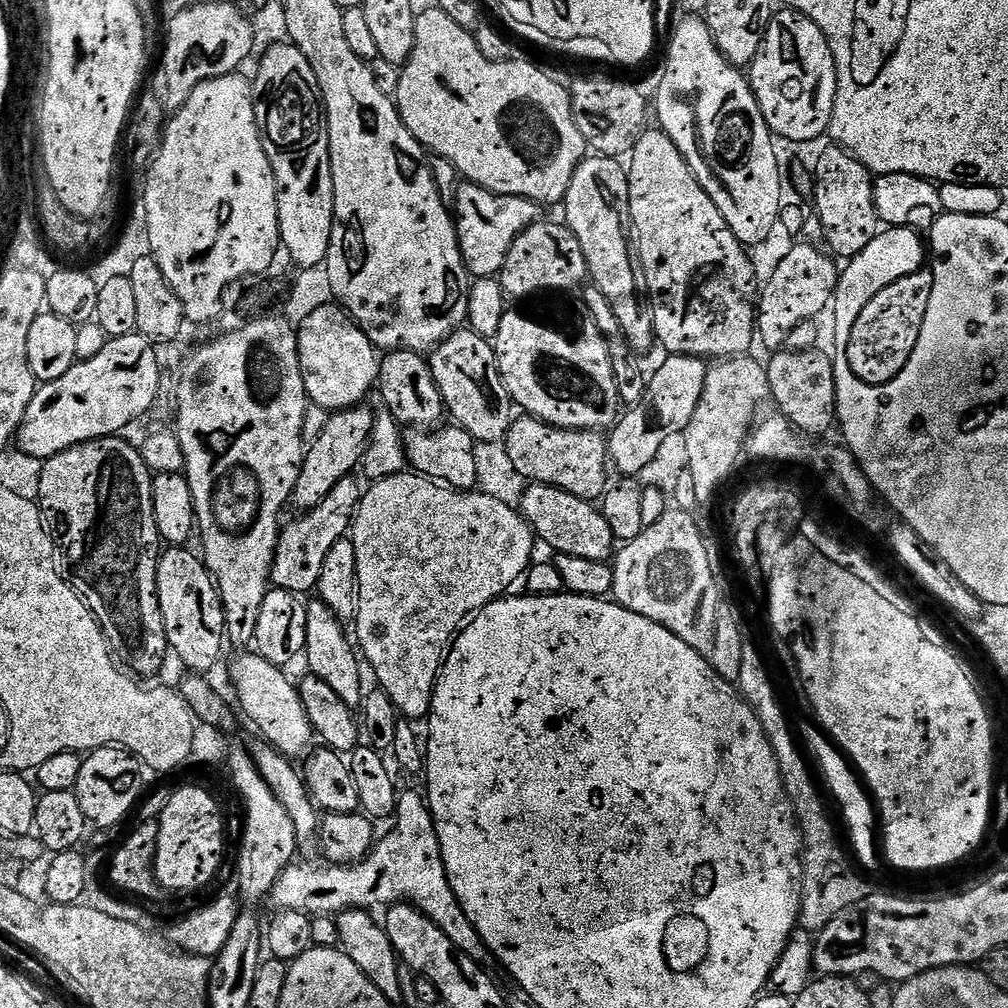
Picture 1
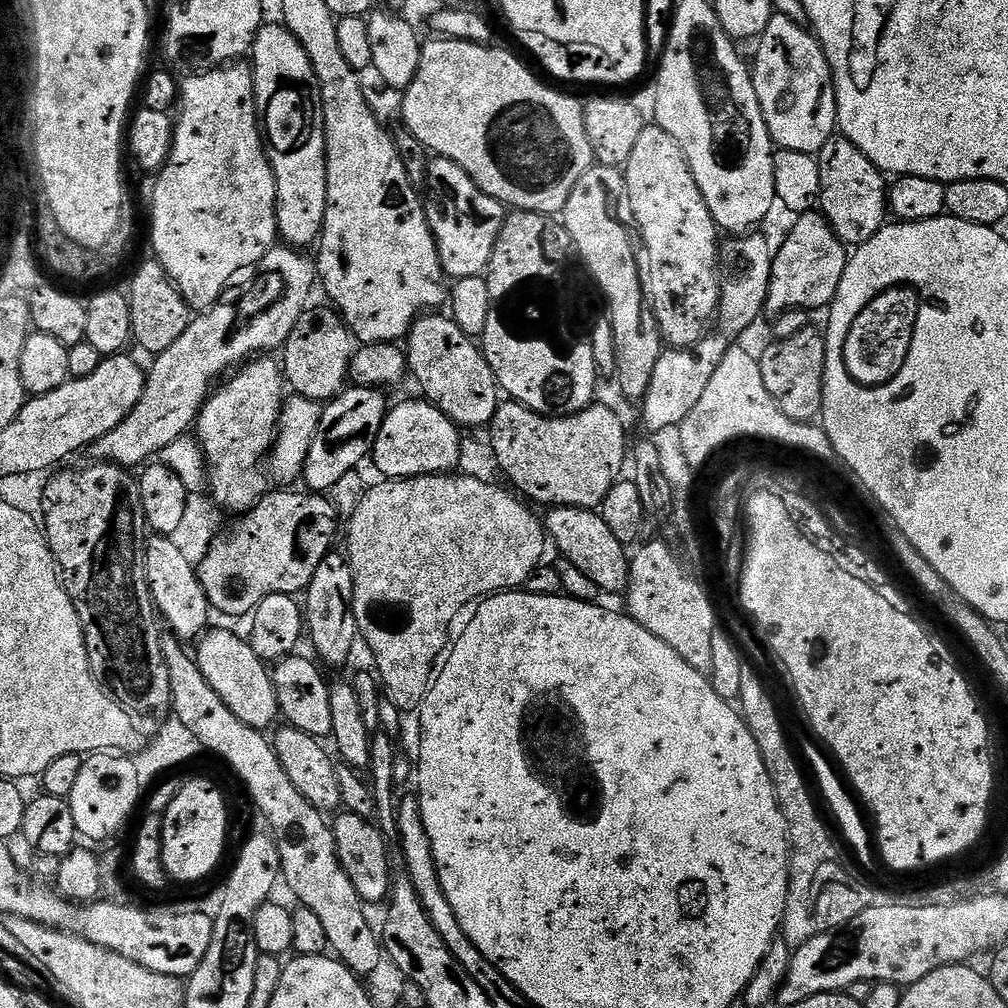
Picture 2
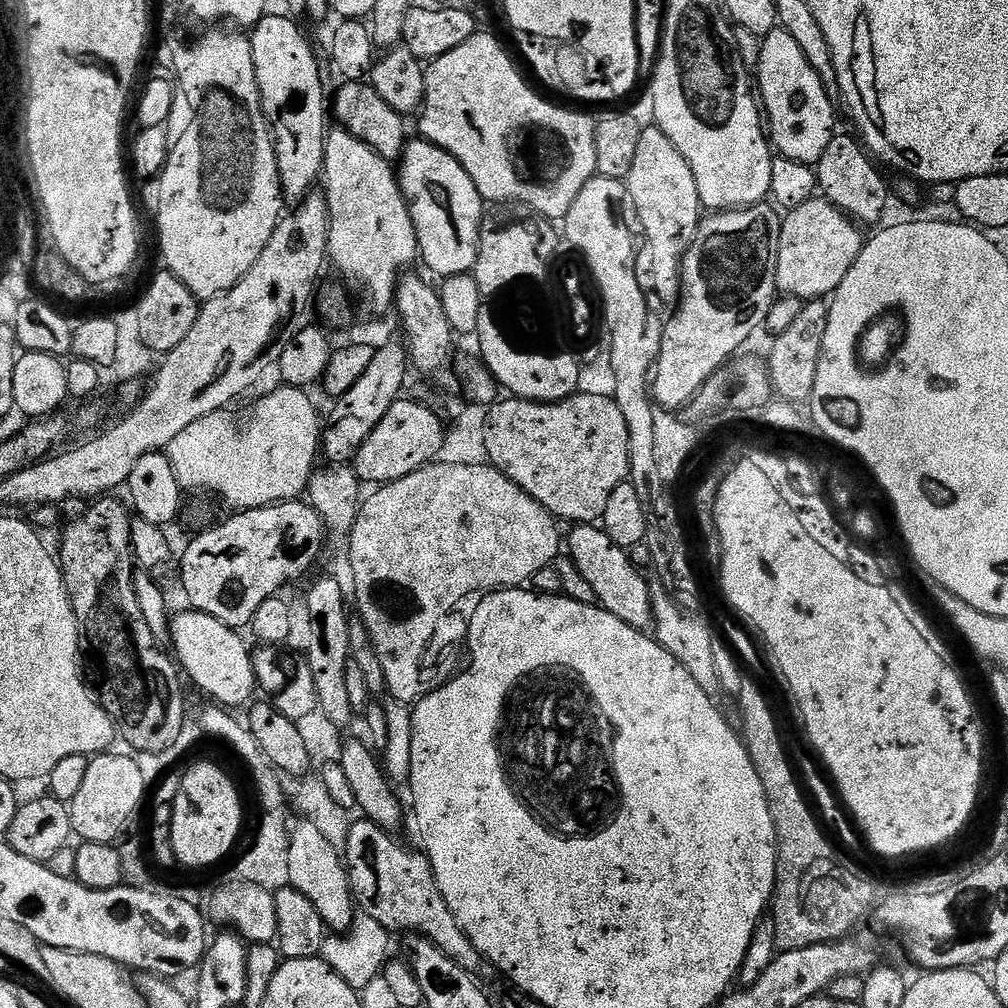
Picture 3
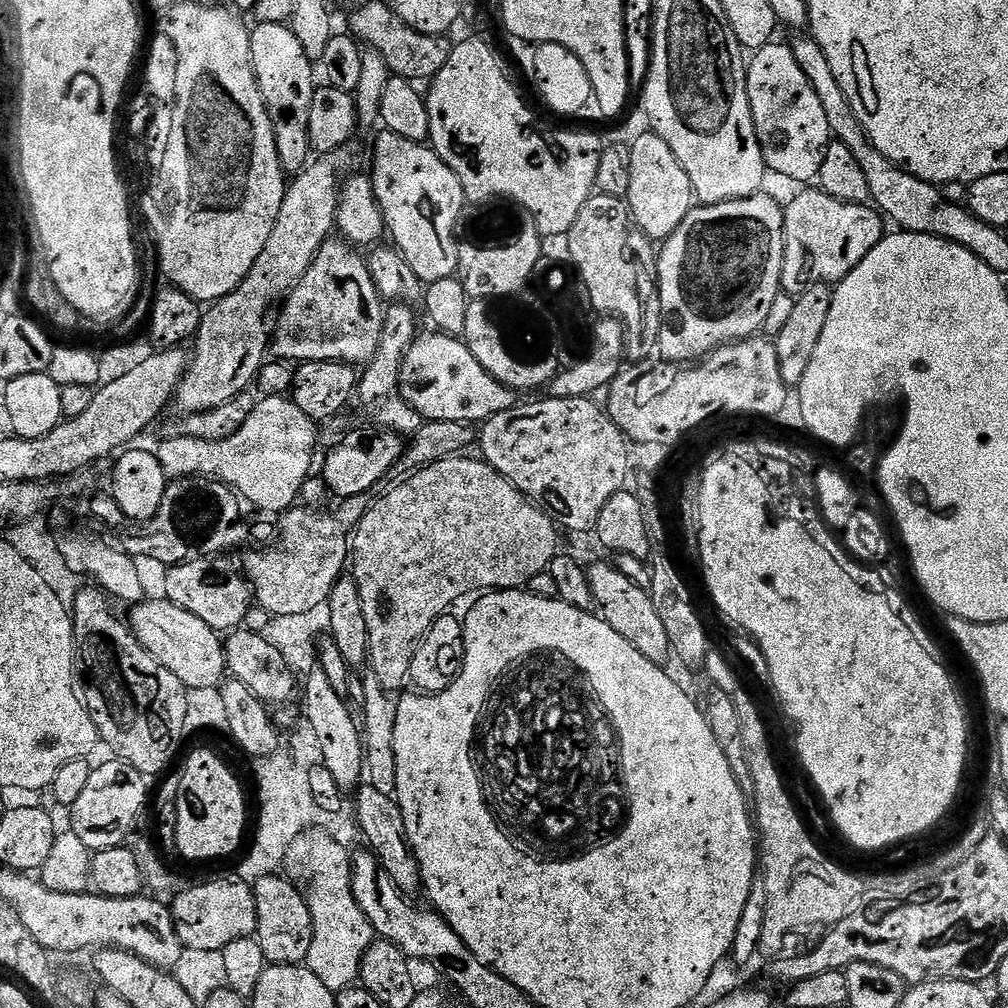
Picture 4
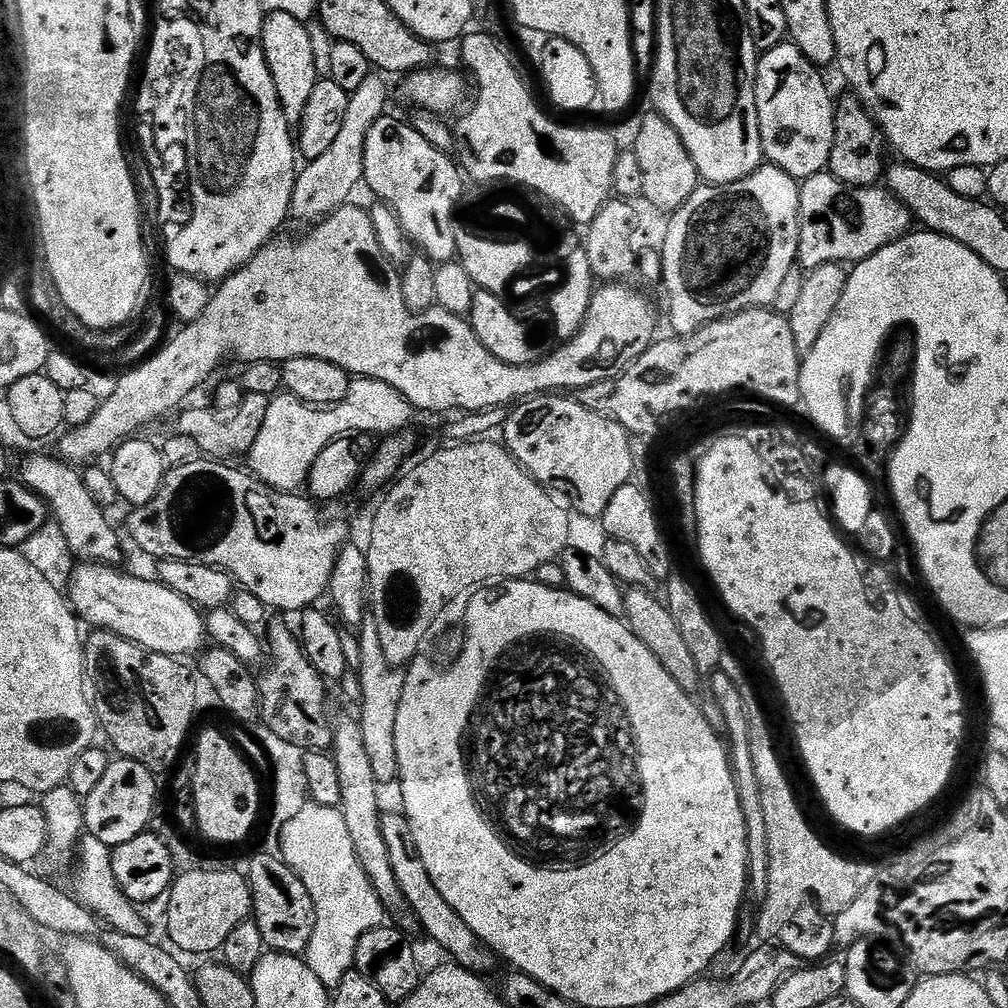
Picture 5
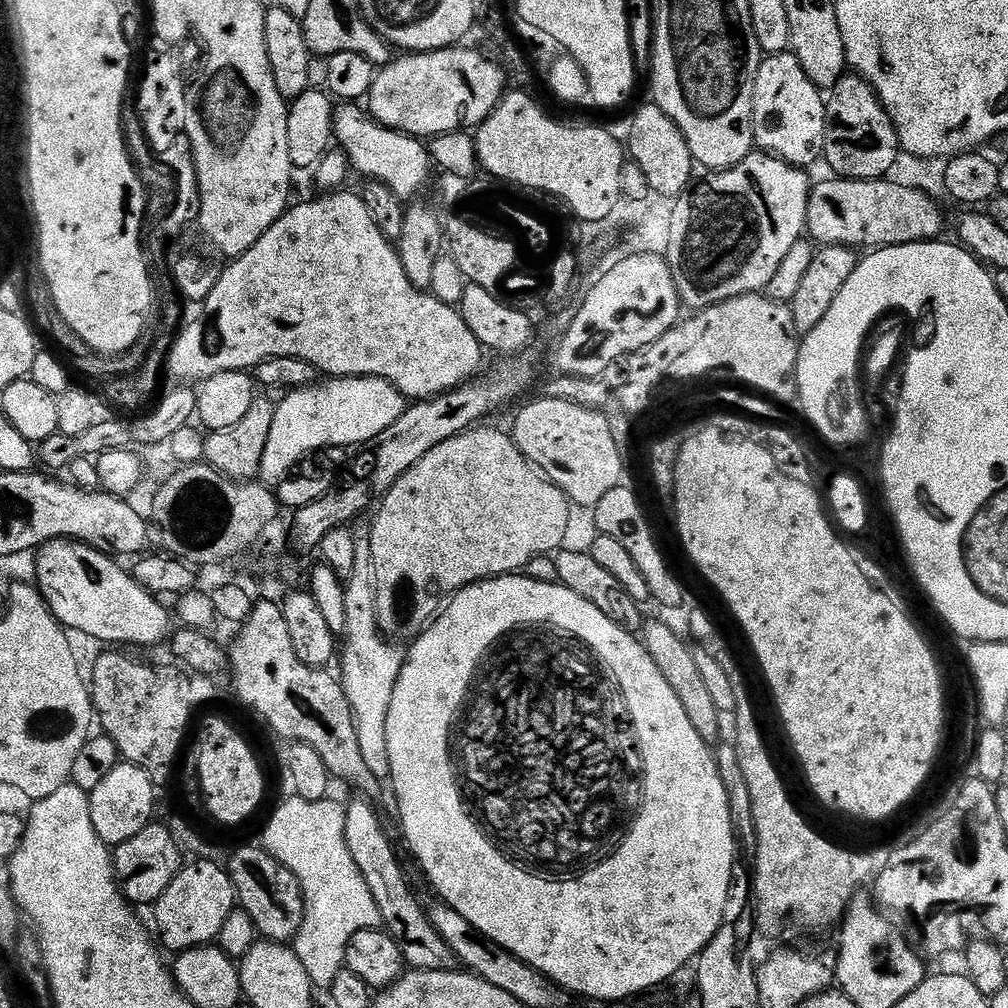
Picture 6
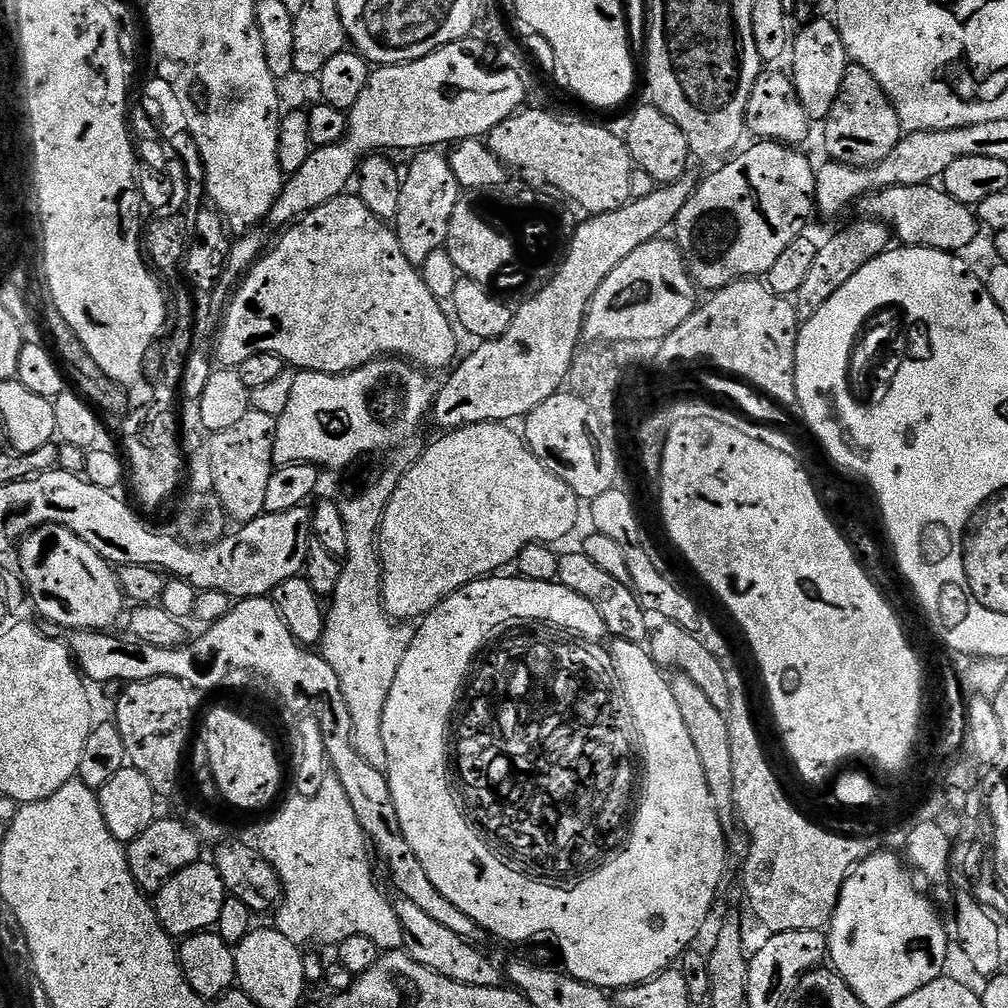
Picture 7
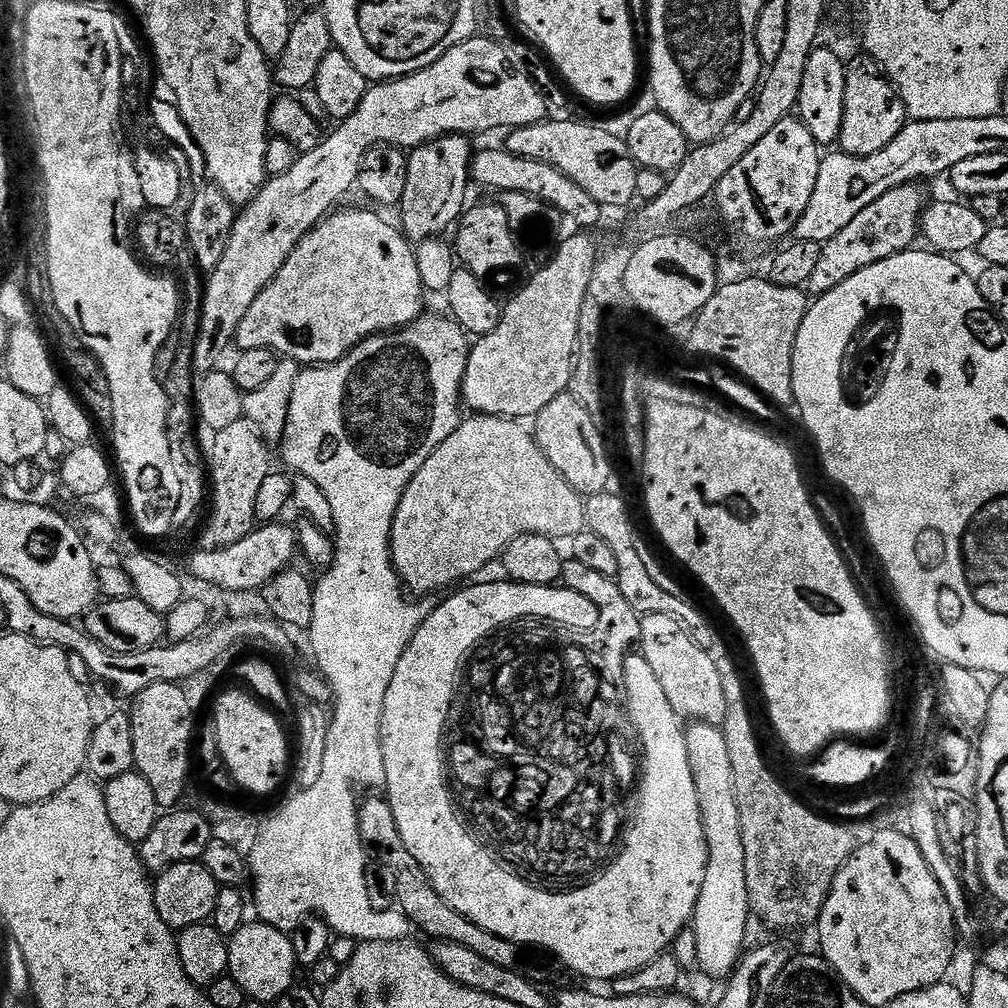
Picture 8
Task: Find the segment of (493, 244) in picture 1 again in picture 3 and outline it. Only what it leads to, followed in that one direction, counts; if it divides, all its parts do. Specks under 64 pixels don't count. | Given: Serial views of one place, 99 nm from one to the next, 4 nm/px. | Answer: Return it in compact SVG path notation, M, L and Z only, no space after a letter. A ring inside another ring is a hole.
M423 138L409 139L398 161L398 179L404 200L410 210L410 218L414 222L416 241L420 247L419 259L432 272L437 272L440 278L457 276L463 272L471 273L476 267L478 246L480 245L480 230L485 223L484 208L486 201L478 194L478 186L462 170L462 166L449 152L438 145L431 144Z

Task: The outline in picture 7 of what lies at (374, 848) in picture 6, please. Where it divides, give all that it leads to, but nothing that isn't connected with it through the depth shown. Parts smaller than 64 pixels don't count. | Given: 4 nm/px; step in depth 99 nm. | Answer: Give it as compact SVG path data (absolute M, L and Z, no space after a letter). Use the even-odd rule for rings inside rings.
M400 898L394 904L398 914L398 922L402 924L403 951L408 953L418 966L426 966L426 970L434 970L434 974L442 974L442 978L450 978L450 982L462 982L462 986L478 986L479 988L499 988L505 983L505 973L486 956L481 949L458 934L446 930L446 926L434 922L418 906L409 900Z

